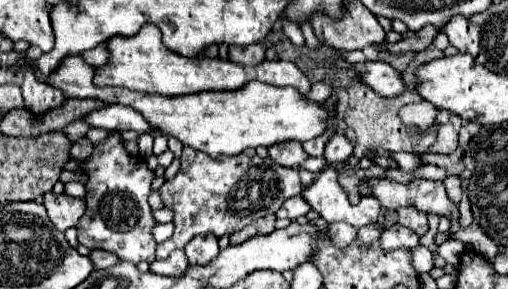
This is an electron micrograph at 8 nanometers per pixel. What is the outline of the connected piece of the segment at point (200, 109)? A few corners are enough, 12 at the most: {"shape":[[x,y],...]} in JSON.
{"shape":[[68,56],[48,78],[66,98],[110,104],[110,132],[174,136],[212,156],[328,130],[292,86],[250,81],[188,96],[94,86]]}

